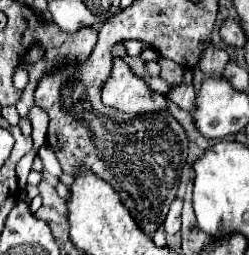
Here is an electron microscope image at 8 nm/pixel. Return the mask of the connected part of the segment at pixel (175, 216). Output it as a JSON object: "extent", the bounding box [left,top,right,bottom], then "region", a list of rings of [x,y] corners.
{"extent":[163,199,183,235],"region":[[[175,199],[171,209],[169,209],[169,215],[167,215],[165,223],[163,223],[163,227],[165,227],[165,231],[169,235],[175,235],[181,229],[181,209],[183,209],[183,201]]]}

